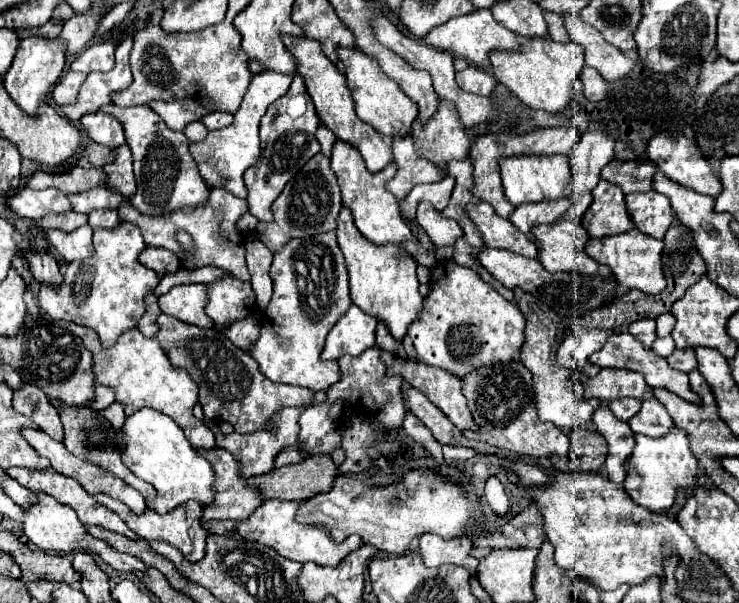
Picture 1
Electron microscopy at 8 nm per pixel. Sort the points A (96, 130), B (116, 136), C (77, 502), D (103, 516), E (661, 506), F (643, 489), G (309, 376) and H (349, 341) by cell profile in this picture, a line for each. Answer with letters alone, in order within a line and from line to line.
A B
C D
E F
G
H

